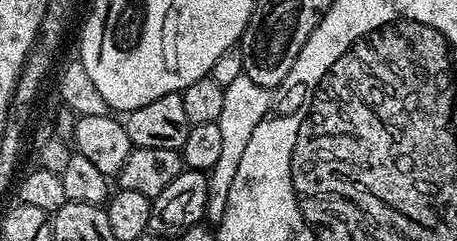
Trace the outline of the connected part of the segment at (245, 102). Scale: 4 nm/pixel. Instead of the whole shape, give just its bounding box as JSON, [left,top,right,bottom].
[207,76,273,223]

